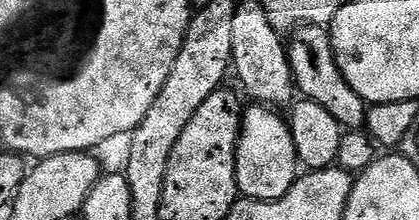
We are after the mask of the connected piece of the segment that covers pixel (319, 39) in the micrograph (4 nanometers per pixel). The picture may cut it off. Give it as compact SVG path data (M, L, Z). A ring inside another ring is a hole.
M304 25L295 27L287 41L287 54L293 70L295 85L305 99L328 109L343 129L361 131L365 129L367 103L358 93L353 92L351 86L344 80L335 62L329 31L325 27Z

